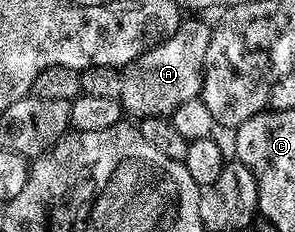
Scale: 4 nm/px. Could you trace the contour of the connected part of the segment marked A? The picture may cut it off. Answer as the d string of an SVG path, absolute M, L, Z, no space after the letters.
M185 17L174 36L123 67L124 80L119 100L121 107L133 114L133 119L171 116L178 104L186 104L186 100L200 97L200 89L204 86L204 65L213 32L213 27L207 26L200 18L203 17Z

